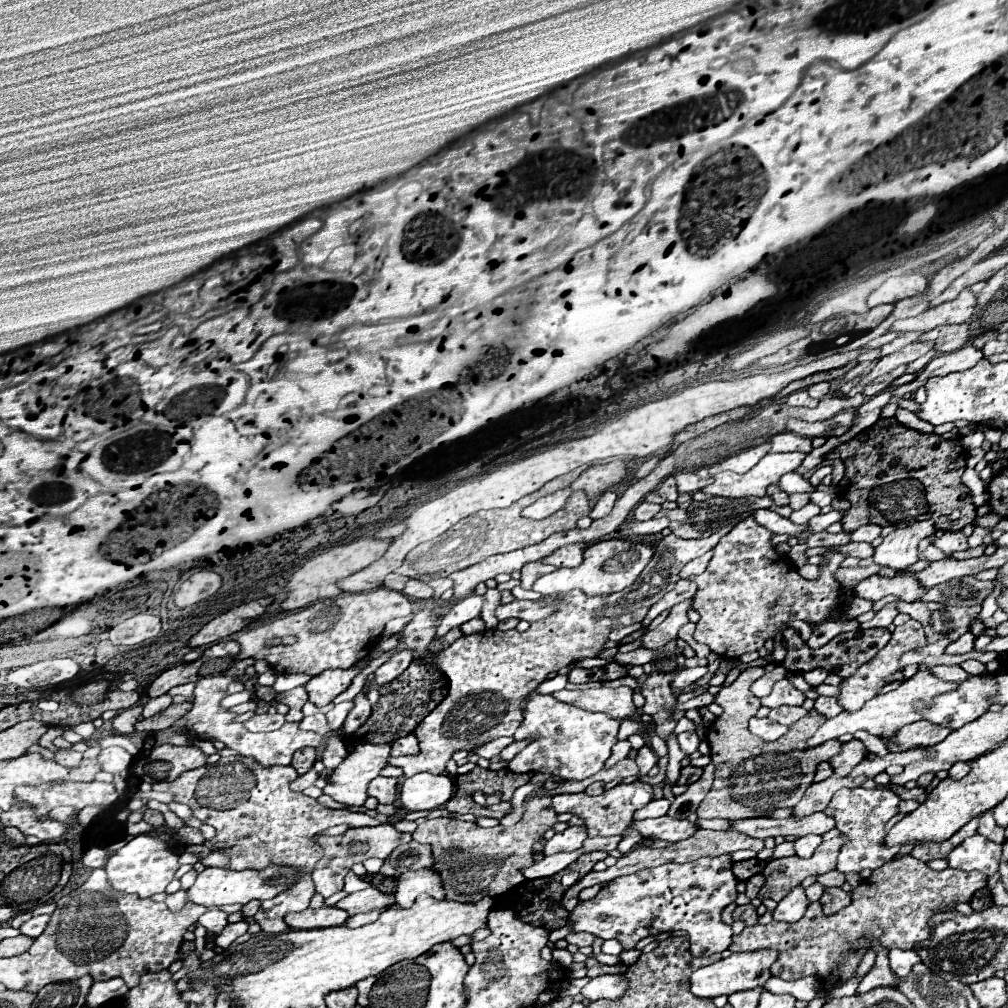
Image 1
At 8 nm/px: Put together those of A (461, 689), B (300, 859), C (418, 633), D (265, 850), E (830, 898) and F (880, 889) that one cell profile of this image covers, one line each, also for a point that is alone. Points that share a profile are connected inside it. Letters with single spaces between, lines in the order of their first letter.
A C
B D
E
F

